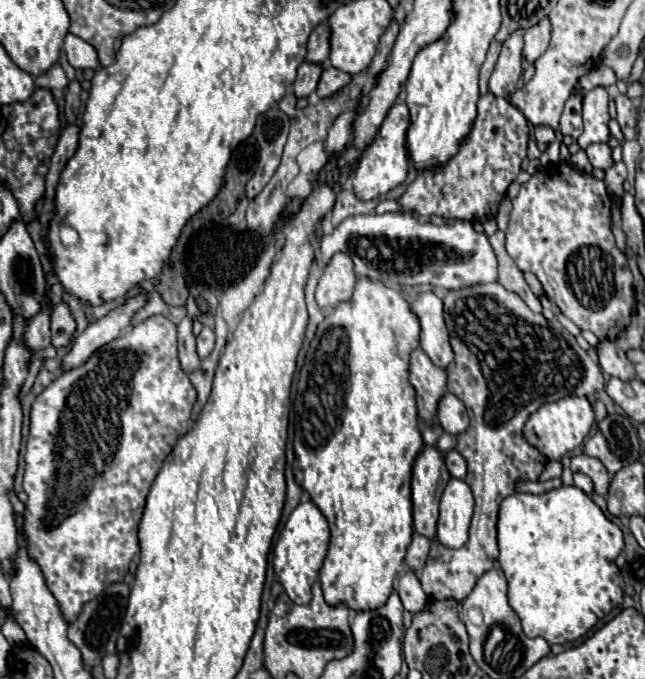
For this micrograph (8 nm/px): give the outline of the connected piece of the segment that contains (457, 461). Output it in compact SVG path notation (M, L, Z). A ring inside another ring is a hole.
M450 450L446 454L446 466L454 478L466 478L466 460L460 456L458 450Z

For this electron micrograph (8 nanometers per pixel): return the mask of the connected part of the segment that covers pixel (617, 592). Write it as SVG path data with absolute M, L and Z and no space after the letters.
M562 486L562 488L556 488L556 490L550 490L550 492L544 492L544 494L512 494L508 498L504 498L504 502L500 504L500 514L498 514L498 548L500 548L500 556L498 556L498 564L502 568L502 572L506 574L506 580L508 580L508 602L510 606L514 608L514 612L518 614L518 618L522 620L522 628L524 628L524 634L530 636L530 638L536 638L536 636L542 636L548 644L568 644L568 642L574 642L576 638L584 636L600 618L604 618L612 608L620 606L622 604L622 596L624 596L624 580L620 576L620 570L618 566L614 564L616 556L620 554L624 546L624 538L622 538L622 532L616 524L612 524L604 512L590 500L588 494L584 494L580 488L576 486Z

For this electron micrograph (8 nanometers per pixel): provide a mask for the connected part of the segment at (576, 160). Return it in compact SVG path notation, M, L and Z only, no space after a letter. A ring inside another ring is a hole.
M581 149L576 154L571 156L571 163L582 172L592 173L592 165L586 158L585 150Z

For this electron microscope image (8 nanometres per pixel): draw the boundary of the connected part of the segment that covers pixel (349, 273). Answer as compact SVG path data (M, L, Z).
M334 254L316 288L318 306L322 310L330 310L330 308L338 306L340 302L350 300L354 282L356 282L356 276L354 276L350 256Z

